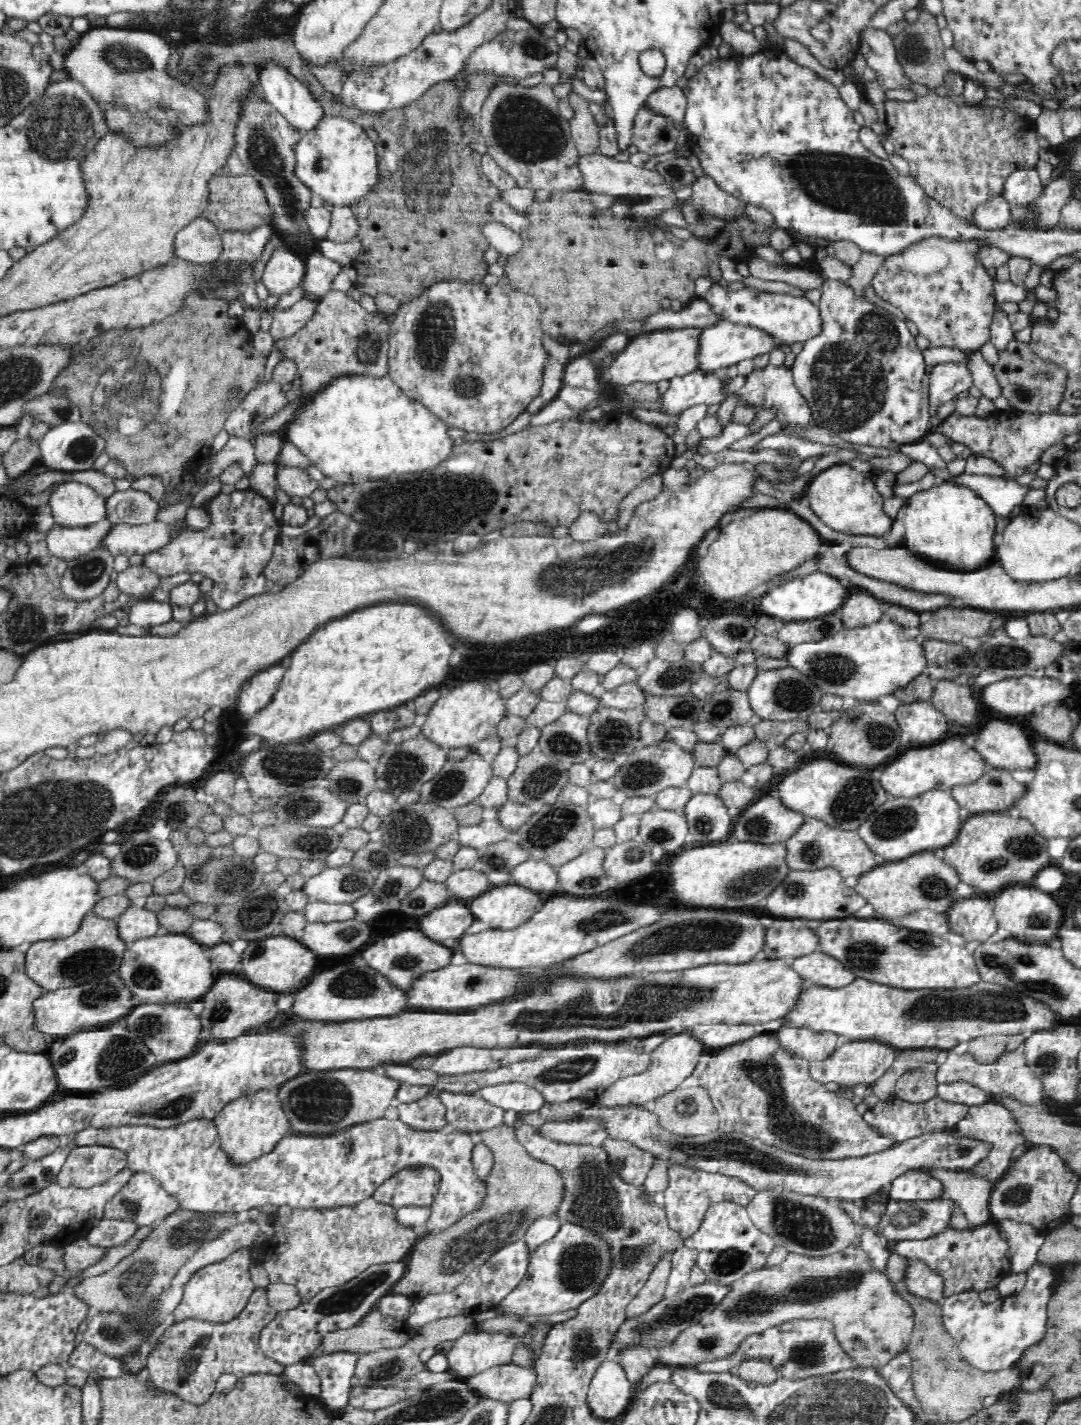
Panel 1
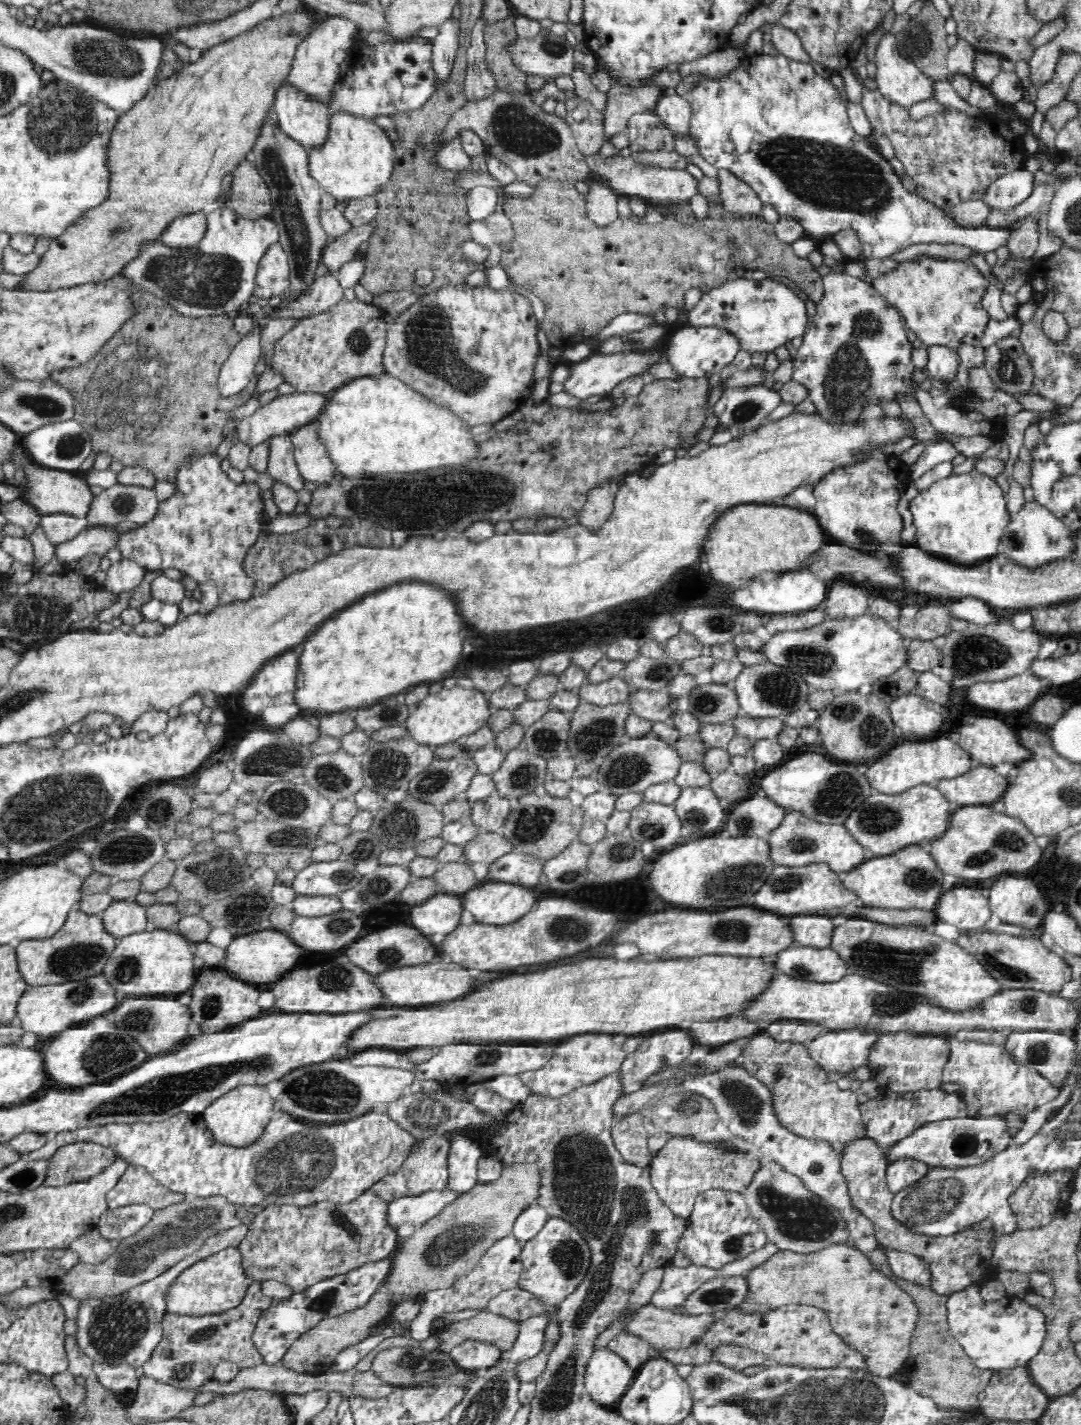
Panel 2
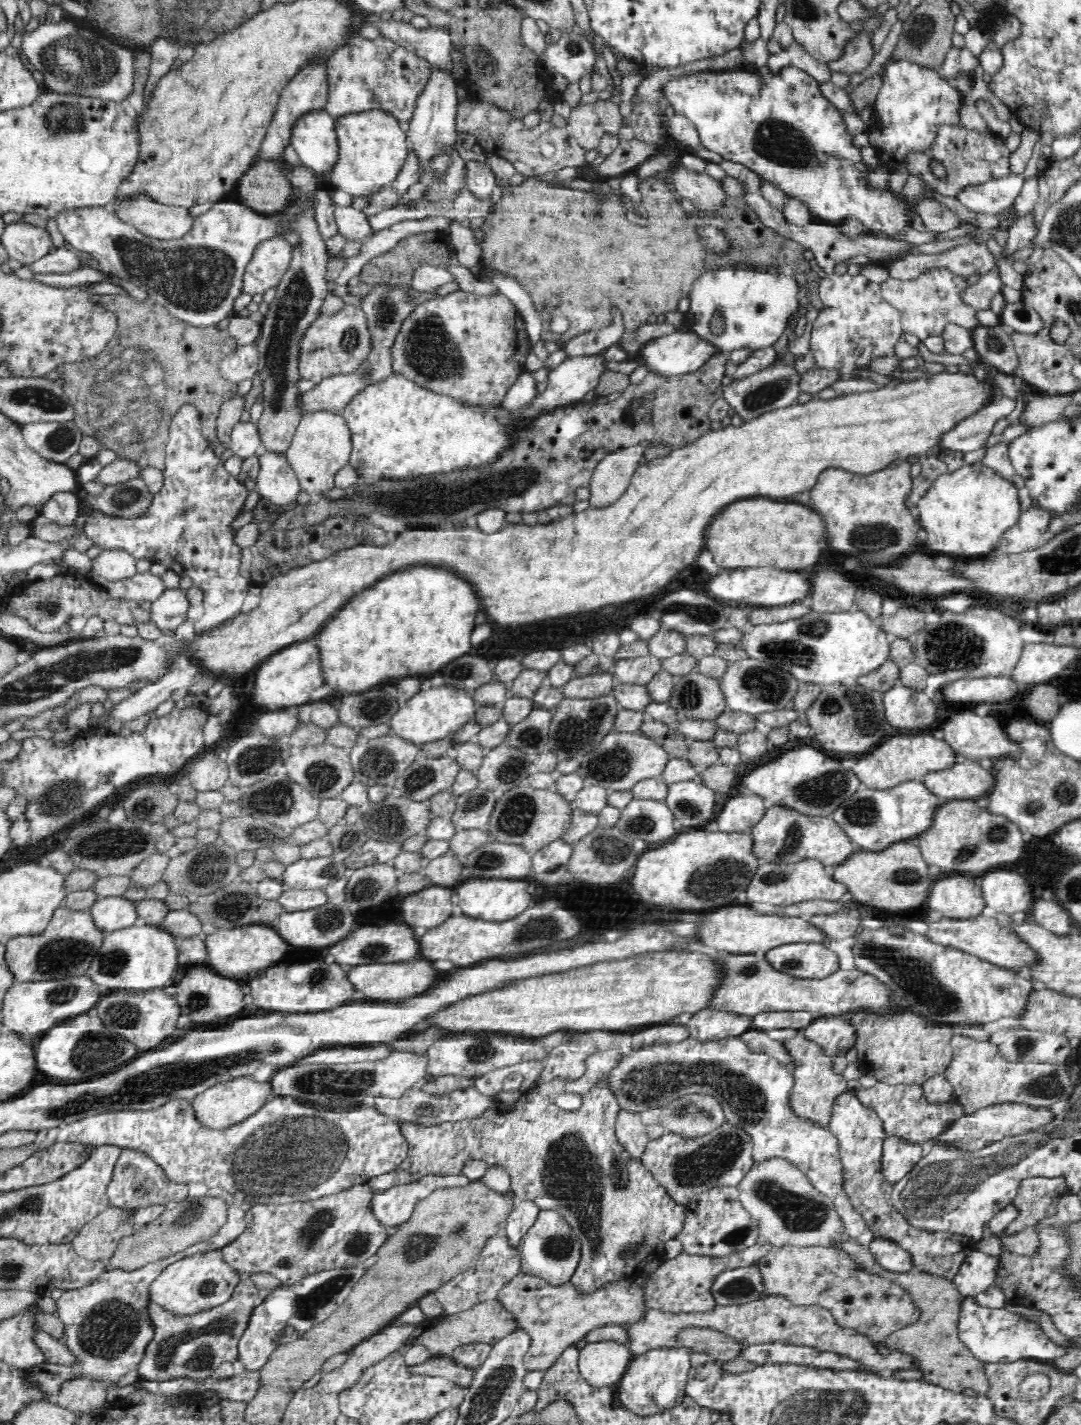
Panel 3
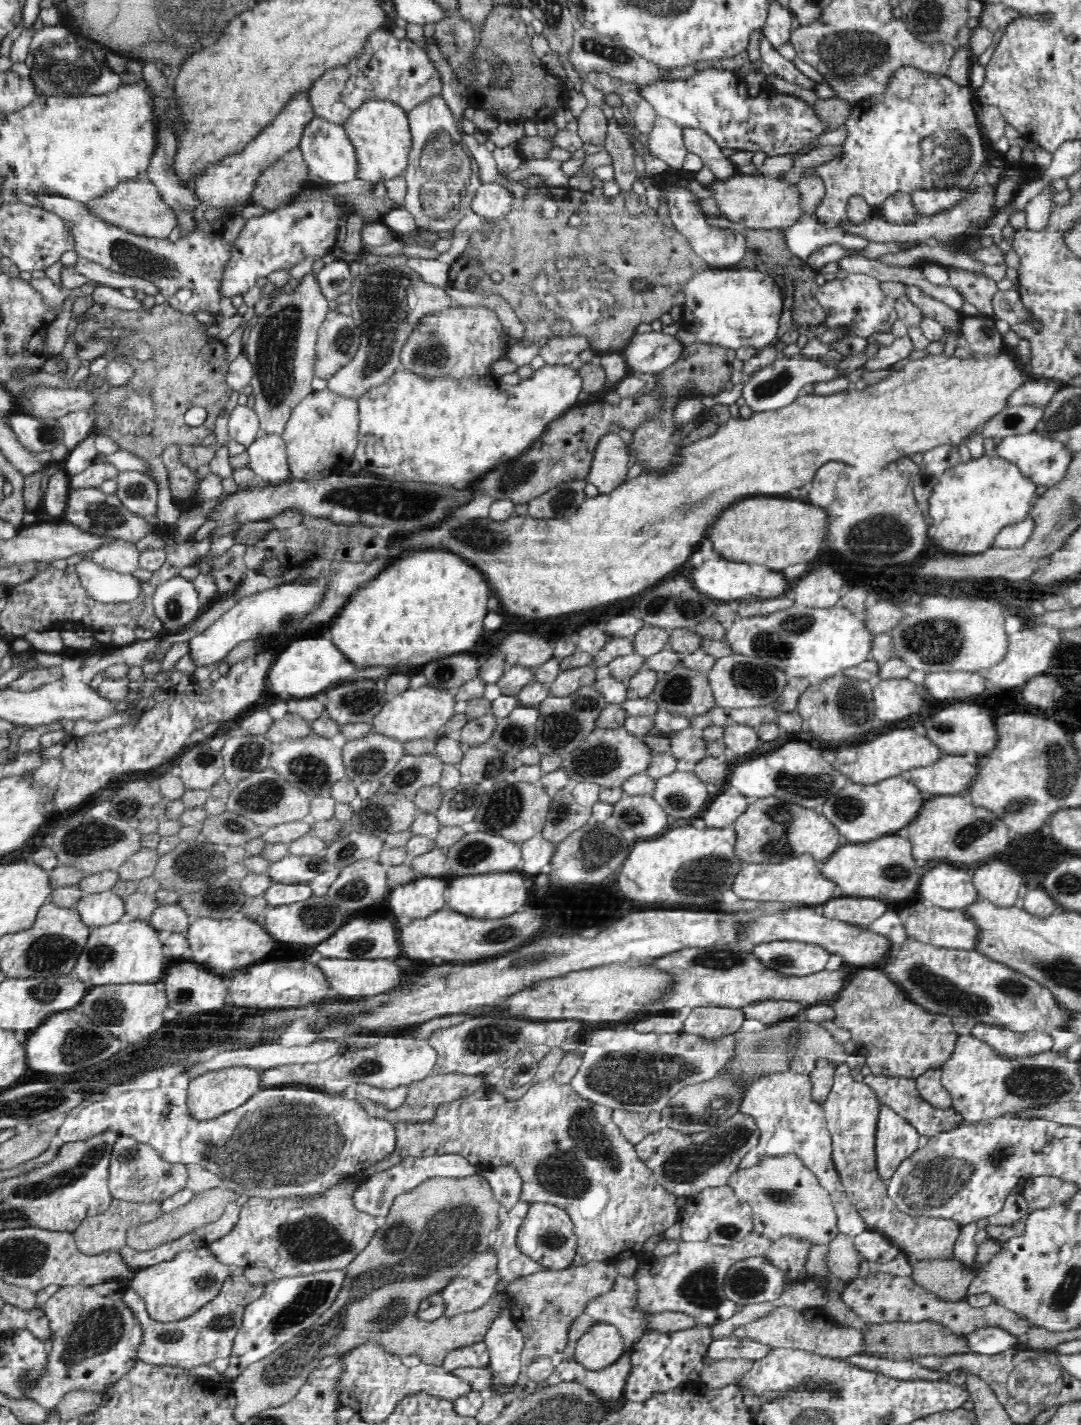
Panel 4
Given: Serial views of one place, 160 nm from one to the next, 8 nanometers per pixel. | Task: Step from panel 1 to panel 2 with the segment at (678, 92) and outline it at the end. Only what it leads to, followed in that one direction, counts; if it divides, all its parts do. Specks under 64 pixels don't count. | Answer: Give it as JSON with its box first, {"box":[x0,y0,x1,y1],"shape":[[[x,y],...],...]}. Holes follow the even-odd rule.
{"box":[654,94,693,138],"shape":[[[664,94],[654,112],[662,118],[666,128],[674,134],[675,138],[693,134],[689,98],[676,94]]]}

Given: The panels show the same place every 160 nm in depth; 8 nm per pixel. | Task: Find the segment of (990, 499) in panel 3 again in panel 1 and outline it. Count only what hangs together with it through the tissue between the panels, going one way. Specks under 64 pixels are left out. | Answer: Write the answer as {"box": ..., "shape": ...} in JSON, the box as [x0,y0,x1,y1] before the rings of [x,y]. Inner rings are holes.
{"box":[895,480,996,571],"shape":[[[945,480],[940,486],[917,492],[907,498],[895,520],[905,526],[902,546],[926,558],[946,562],[950,569],[972,571],[995,559],[996,513],[970,485]]]}

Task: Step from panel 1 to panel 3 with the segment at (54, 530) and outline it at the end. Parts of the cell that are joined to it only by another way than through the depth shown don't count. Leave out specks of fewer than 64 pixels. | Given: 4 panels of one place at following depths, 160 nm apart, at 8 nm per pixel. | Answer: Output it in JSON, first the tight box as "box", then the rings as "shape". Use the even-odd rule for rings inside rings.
{"box":[39,491,80,526],"shape":[[[56,491],[46,499],[39,512],[60,526],[72,525],[80,514],[78,496],[74,491]]]}

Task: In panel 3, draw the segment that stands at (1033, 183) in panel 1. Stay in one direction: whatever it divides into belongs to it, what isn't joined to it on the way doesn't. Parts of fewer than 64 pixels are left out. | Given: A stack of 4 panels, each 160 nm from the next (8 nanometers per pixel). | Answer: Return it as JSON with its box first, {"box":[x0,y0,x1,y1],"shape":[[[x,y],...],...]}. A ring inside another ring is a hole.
{"box":[953,174,1024,214],"shape":[[[1010,174],[1007,178],[995,179],[976,186],[966,186],[953,198],[962,206],[966,206],[970,212],[1002,214],[1020,194],[1024,183],[1023,175]]]}

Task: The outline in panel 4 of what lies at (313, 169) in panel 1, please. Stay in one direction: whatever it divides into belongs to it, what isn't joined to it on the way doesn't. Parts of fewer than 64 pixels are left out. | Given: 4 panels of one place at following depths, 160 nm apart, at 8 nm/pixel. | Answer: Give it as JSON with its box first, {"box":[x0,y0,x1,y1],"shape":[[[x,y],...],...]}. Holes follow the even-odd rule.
{"box":[344,97,413,183],"shape":[[[372,97],[354,110],[344,128],[357,148],[361,166],[359,179],[372,183],[388,181],[406,170],[413,146],[413,132],[410,129],[409,112],[400,103],[392,99]]]}

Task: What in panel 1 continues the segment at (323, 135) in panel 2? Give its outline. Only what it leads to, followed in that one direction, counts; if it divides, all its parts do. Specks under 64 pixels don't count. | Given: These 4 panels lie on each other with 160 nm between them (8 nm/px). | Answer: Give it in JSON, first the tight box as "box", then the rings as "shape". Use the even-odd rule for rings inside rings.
{"box":[260,61,325,134],"shape":[[[260,61],[260,87],[264,92],[265,100],[286,119],[286,123],[292,129],[298,130],[300,134],[316,130],[319,123],[325,118],[324,110],[306,85],[286,72],[285,68],[280,68],[273,62]]]}

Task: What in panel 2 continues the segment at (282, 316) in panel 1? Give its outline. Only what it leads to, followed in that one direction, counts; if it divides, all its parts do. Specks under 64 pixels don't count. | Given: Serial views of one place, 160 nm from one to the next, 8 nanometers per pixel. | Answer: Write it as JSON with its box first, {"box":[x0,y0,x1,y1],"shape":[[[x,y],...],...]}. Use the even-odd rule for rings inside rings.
{"box":[273,274,345,317],"shape":[[[335,274],[320,276],[312,284],[310,292],[300,296],[298,300],[290,304],[280,304],[273,312],[273,316],[304,317],[316,316],[324,312],[327,308],[334,306],[343,299],[342,292],[345,288],[340,285]]]}

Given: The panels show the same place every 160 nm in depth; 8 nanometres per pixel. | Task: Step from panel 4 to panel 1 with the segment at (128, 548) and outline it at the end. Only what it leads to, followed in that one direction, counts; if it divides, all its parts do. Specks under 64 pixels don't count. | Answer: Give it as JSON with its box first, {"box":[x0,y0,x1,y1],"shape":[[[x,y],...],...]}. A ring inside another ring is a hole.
{"box":[115,565,160,598],"shape":[[[128,565],[118,573],[115,586],[129,597],[147,598],[158,586],[160,587],[160,576],[144,565]]]}

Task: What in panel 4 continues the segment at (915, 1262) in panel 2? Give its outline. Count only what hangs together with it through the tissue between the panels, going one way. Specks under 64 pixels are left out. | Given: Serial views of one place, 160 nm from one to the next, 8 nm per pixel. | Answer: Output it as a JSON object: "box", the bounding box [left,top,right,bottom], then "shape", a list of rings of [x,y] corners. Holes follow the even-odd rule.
{"box":[852,1228,900,1261],"shape":[[[868,1228],[852,1237],[852,1244],[860,1256],[870,1261],[889,1261],[900,1249],[890,1243],[879,1231]]]}

